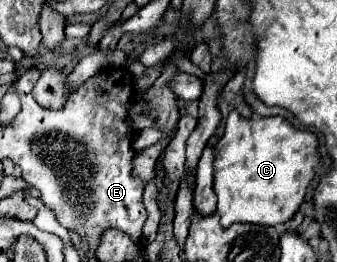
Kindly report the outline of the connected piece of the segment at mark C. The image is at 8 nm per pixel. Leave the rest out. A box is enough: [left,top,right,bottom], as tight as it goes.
[213,110,321,228]

